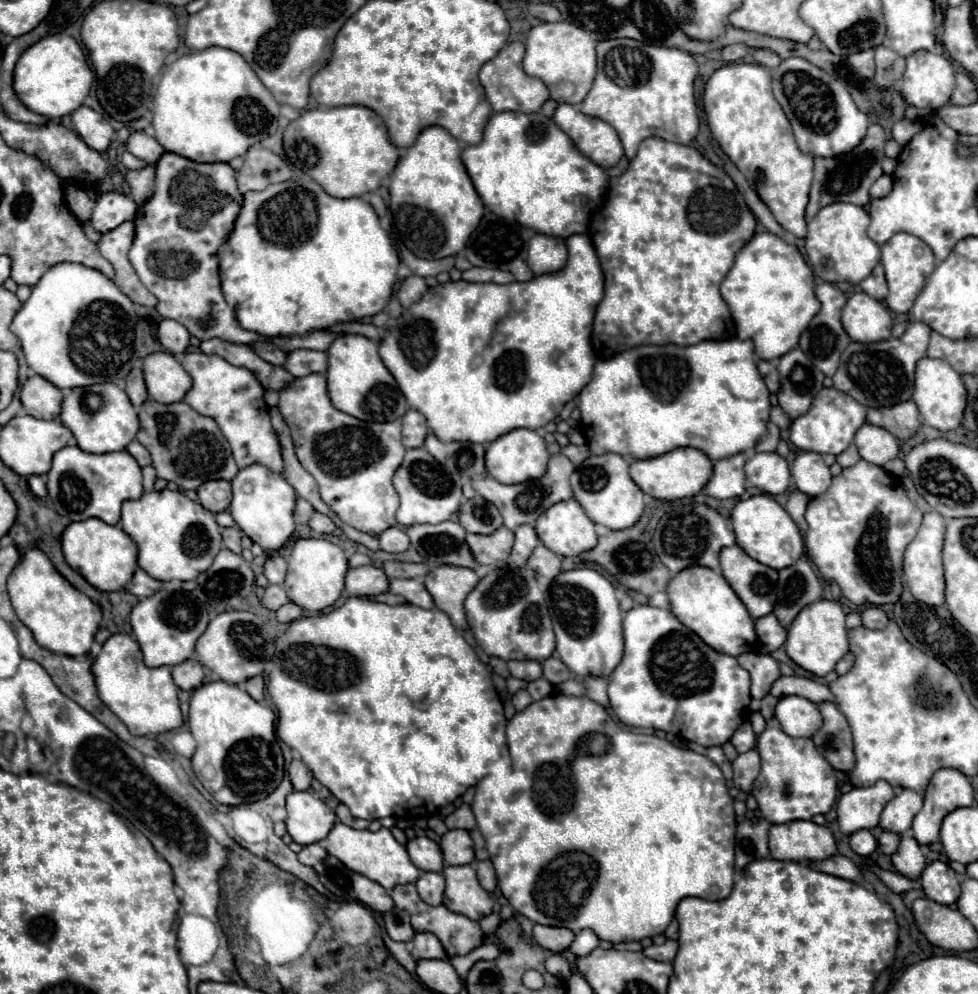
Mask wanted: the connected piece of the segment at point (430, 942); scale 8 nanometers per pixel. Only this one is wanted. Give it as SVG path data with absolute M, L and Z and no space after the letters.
M420 932L414 936L414 960L420 958L444 958L446 952L440 944L440 940L436 940L436 936L432 936L430 932Z

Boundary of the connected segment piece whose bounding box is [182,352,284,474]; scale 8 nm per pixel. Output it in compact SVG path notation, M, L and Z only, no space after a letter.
M204 352L184 354L182 366L192 376L192 388L186 392L184 402L190 404L202 416L210 416L216 420L218 428L224 432L224 438L230 444L238 468L246 468L250 464L264 464L272 472L282 474L284 462L282 462L280 442L270 424L268 406L262 398L264 388L252 376L252 372L240 366L232 366L216 354L210 356Z

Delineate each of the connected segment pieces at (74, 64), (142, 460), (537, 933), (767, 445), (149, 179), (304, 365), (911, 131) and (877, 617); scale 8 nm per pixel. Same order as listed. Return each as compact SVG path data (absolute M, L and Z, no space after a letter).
M60 32L44 36L36 44L32 44L32 48L24 52L24 56L20 56L14 72L14 88L16 96L20 96L20 102L28 110L46 118L60 118L72 114L82 106L84 98L88 96L92 78L92 70L78 42L72 36Z
M132 440L132 444L128 444L126 450L136 458L136 462L138 462L140 466L152 464L152 460L150 460L150 456L148 456L148 450L146 450L138 440Z
M534 924L534 942L550 952L564 952L574 942L574 932L568 928L548 928L542 924Z
M770 422L770 424L768 424L768 432L758 440L758 444L756 444L754 450L756 450L756 452L774 452L778 440L780 440L780 430L778 430L778 426L774 426L774 424Z
M148 164L140 170L128 170L124 174L124 178L130 186L130 198L136 204L144 204L152 196L152 192L154 192L154 170L156 170L156 166Z
M296 350L286 356L284 368L288 368L292 376L308 376L314 372L324 374L328 368L328 356L318 350Z
M900 120L892 126L892 138L904 146L916 132L922 130L922 124L920 122L912 122L912 120Z
M870 606L870 608L866 608L866 610L862 612L862 624L864 624L866 628L880 630L880 628L884 628L884 626L888 624L888 616L886 616L884 610L880 610L880 608L876 608L876 606Z

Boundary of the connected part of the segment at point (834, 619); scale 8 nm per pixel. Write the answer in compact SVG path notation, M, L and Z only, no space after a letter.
M826 598L812 602L796 616L796 620L788 628L788 638L784 642L786 654L804 670L816 676L828 674L830 670L834 670L836 662L848 652L848 630L844 626L844 618L844 610L838 602Z

